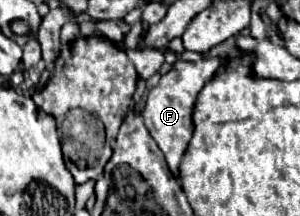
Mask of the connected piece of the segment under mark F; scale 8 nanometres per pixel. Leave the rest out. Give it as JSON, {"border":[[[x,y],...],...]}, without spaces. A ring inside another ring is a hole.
{"border":[[[223,55],[223,57],[209,57],[209,59],[201,59],[195,63],[189,61],[177,61],[173,65],[173,69],[165,75],[161,75],[159,83],[149,91],[145,105],[143,105],[143,119],[147,125],[149,135],[155,139],[157,147],[161,149],[169,171],[179,177],[179,163],[189,147],[191,135],[193,135],[193,107],[195,101],[199,97],[199,91],[203,89],[203,85],[207,85],[215,75],[217,69],[221,69],[231,57]]]}

